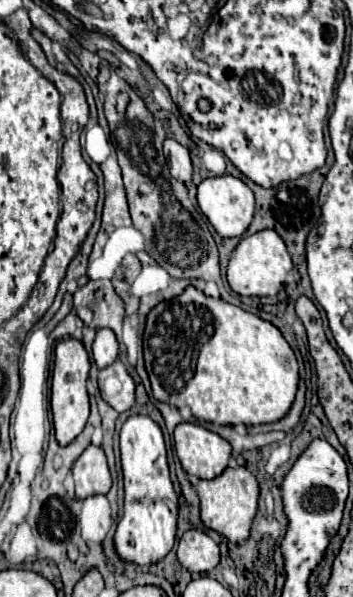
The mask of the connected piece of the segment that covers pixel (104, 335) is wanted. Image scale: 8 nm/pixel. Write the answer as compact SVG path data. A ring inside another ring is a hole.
M98 329L96 339L92 343L92 357L98 369L112 365L118 359L118 341L110 329Z

